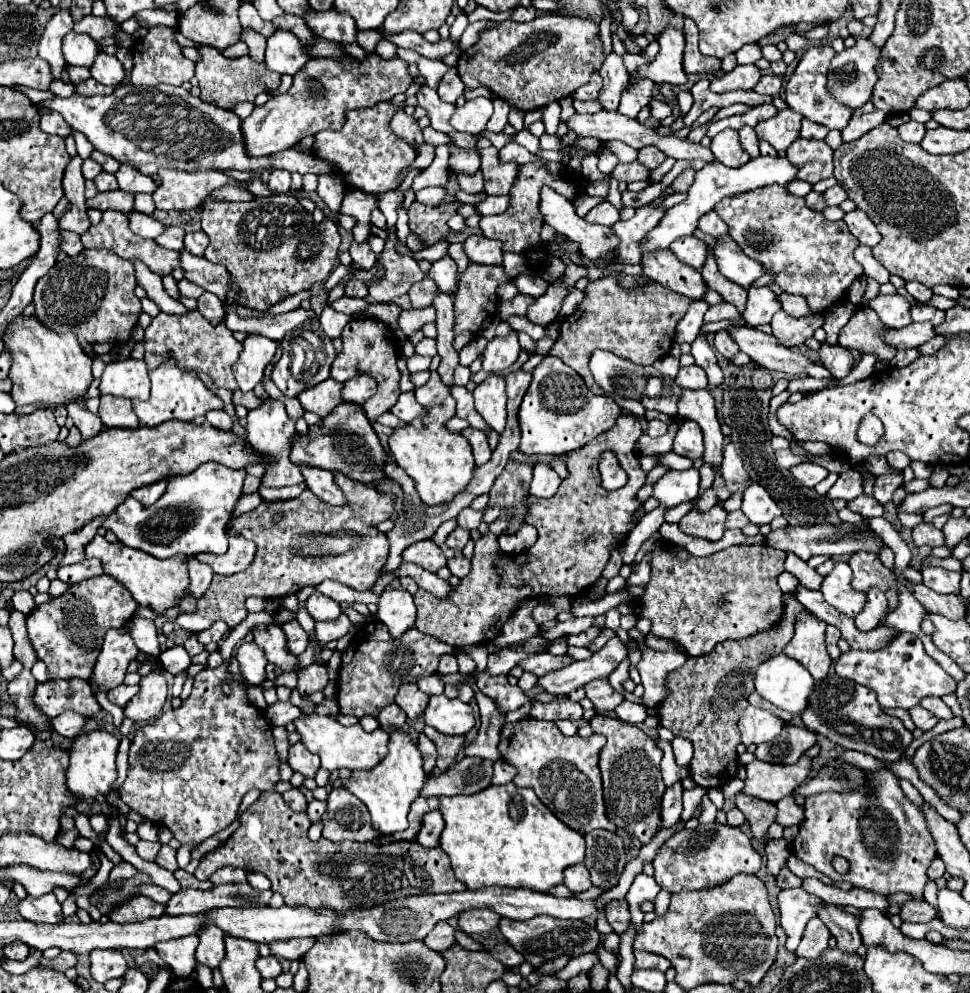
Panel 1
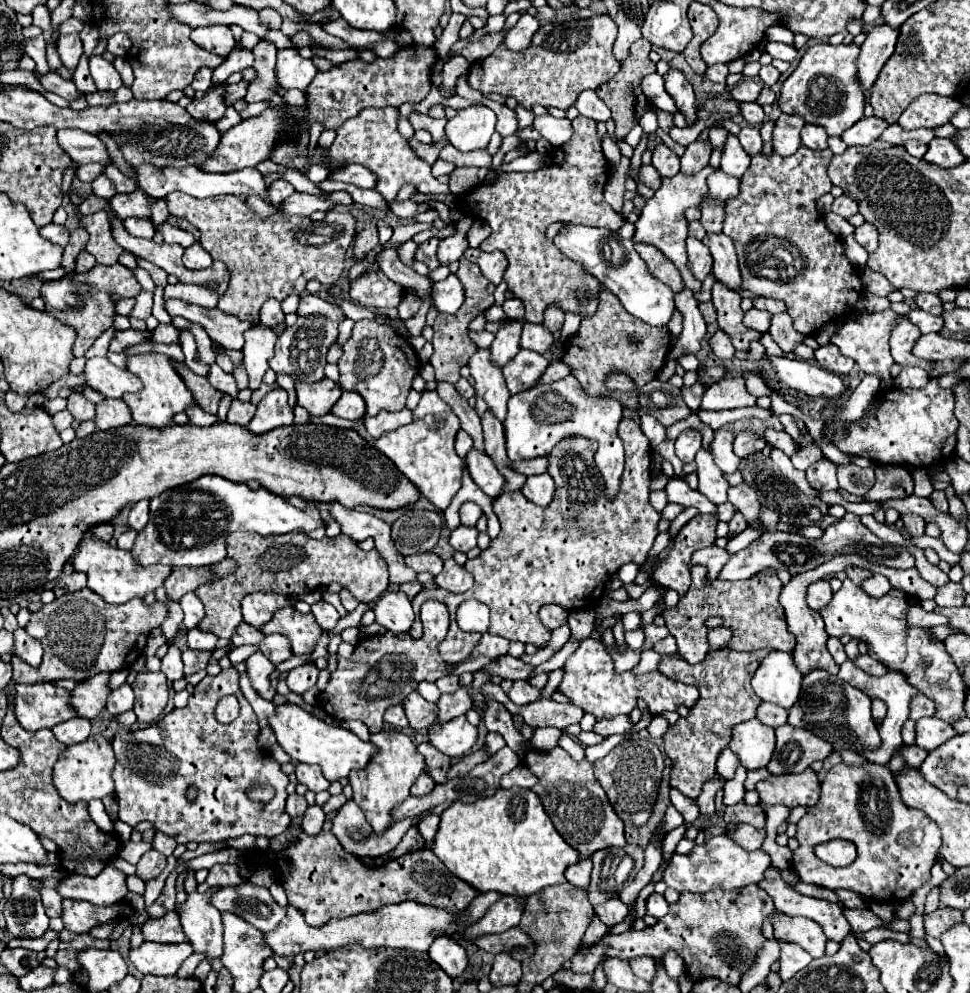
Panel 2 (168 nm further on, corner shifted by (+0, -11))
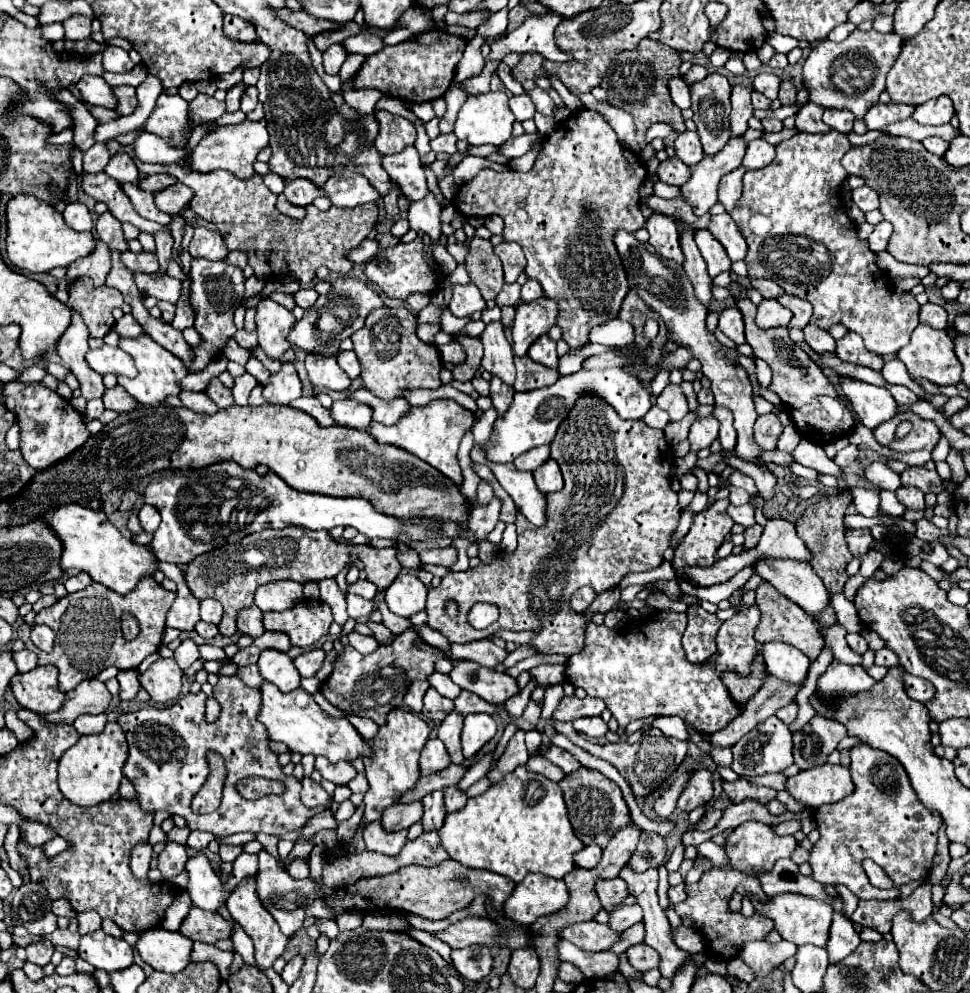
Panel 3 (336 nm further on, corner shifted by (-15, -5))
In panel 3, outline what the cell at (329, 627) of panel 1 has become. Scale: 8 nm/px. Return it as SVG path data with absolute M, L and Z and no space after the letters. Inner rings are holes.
M304 599L282 613L264 613L266 631L282 631L296 647L312 647L332 625L332 609L324 601Z

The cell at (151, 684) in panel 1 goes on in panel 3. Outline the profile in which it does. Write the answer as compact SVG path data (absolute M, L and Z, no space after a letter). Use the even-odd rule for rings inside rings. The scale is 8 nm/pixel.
M160 657L156 663L150 665L146 673L140 675L140 683L150 693L152 701L170 703L180 695L182 671L174 659Z

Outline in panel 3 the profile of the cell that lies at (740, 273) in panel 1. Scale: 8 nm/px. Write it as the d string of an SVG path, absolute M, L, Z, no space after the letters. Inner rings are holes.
M728 213L714 215L708 225L708 231L724 245L730 261L742 261L746 257L748 243Z

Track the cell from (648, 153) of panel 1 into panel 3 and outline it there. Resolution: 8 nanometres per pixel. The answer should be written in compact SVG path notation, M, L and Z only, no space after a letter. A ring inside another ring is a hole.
M696 131L680 133L674 141L674 149L676 149L676 157L686 165L696 165L704 157L702 143Z

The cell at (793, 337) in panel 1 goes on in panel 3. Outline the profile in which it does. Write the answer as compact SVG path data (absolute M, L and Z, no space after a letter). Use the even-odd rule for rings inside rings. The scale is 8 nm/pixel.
M782 295L782 297L778 297L778 301L792 311L792 319L788 323L788 329L794 329L794 327L804 329L808 325L810 315L812 315L812 305L808 301L792 297L792 295Z

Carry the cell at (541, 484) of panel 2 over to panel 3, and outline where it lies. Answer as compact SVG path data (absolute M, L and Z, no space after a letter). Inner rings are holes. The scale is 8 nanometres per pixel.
M548 459L542 467L538 467L534 471L534 479L536 479L536 485L542 493L554 493L554 491L560 491L564 487L560 467L554 459Z

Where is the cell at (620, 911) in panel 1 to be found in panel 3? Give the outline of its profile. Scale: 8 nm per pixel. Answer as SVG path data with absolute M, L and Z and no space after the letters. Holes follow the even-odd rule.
M620 877L608 879L608 881L600 881L600 883L596 885L596 893L598 893L598 897L600 897L604 909L622 905L624 899L630 895L626 883L624 883Z

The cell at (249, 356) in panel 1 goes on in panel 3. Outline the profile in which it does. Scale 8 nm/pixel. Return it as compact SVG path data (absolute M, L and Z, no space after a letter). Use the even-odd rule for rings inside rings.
M272 299L260 301L256 311L258 311L256 313L258 345L262 347L262 351L268 357L272 357L272 359L282 357L290 349L288 335L296 323L292 311L288 311L286 307L278 305Z

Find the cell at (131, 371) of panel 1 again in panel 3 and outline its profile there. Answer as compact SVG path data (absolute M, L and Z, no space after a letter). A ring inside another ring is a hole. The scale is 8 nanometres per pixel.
M104 345L100 349L90 349L86 355L88 365L98 371L100 375L126 375L126 377L136 377L138 369L132 363L132 357L128 353L124 353L122 349Z

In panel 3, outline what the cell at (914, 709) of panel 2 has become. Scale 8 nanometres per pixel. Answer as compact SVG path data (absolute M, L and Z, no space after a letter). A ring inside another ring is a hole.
M904 673L904 685L908 689L908 695L920 703L928 703L936 697L936 689L932 683L920 679L920 677L914 677L914 675L908 675Z

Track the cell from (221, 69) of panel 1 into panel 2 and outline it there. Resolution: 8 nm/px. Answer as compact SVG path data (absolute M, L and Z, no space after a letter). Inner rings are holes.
M223 85L211 87L203 99L193 99L193 103L189 103L185 109L187 109L187 113L189 113L193 119L215 123L215 121L221 119L223 113L225 113L223 93L225 93Z

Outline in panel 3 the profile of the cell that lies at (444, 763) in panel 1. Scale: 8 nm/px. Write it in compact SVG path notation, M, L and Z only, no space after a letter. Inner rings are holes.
M430 739L422 751L420 757L420 771L422 775L432 775L436 771L442 771L450 765L450 755L440 739Z

